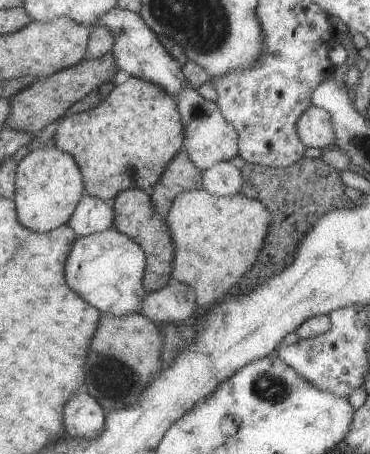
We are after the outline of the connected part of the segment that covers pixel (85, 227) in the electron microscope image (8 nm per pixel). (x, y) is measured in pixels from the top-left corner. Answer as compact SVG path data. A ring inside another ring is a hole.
M83 194L66 223L78 236L86 236L113 227L115 214L108 200Z

